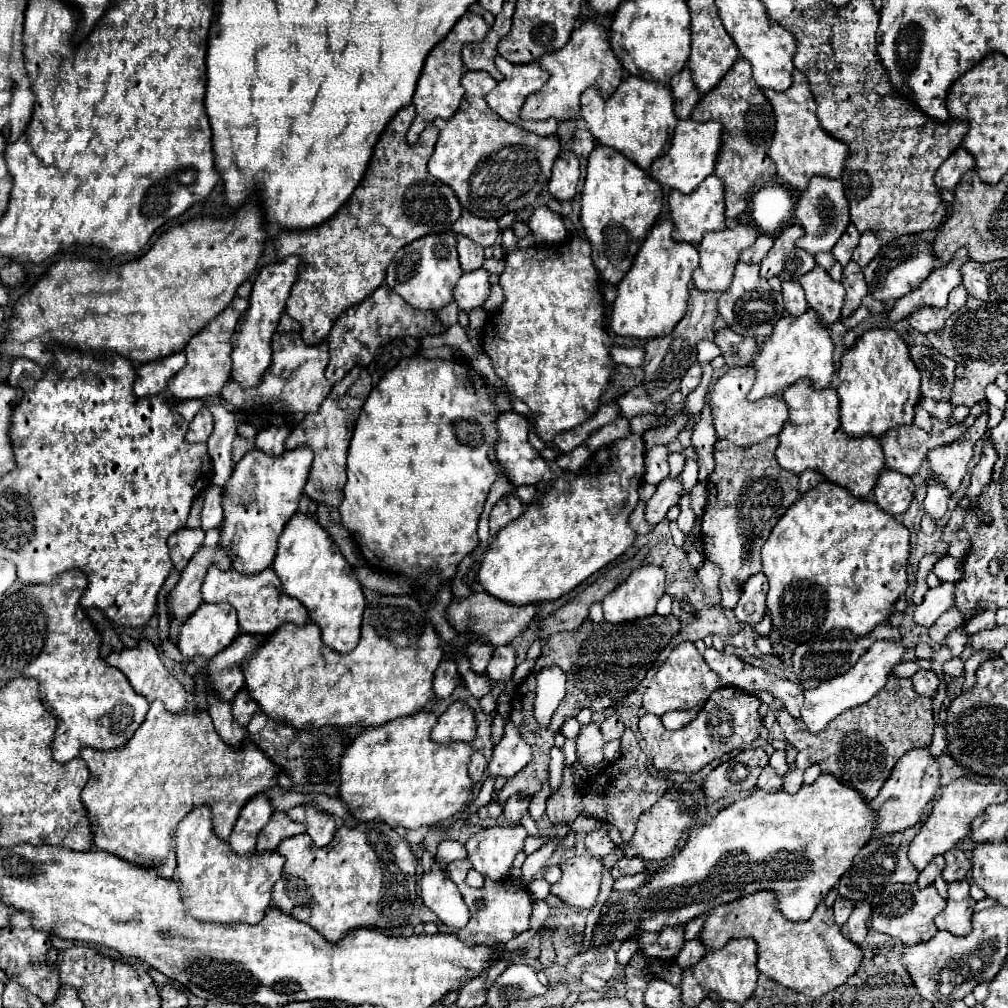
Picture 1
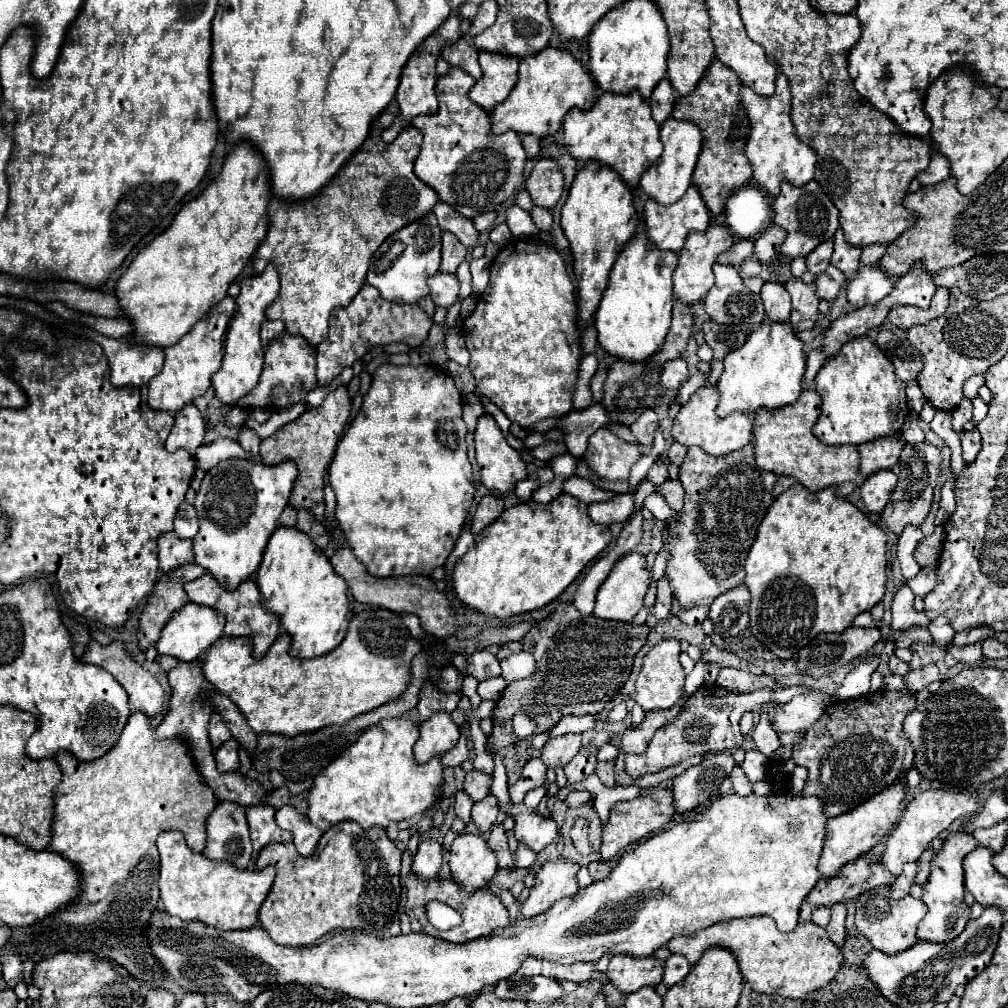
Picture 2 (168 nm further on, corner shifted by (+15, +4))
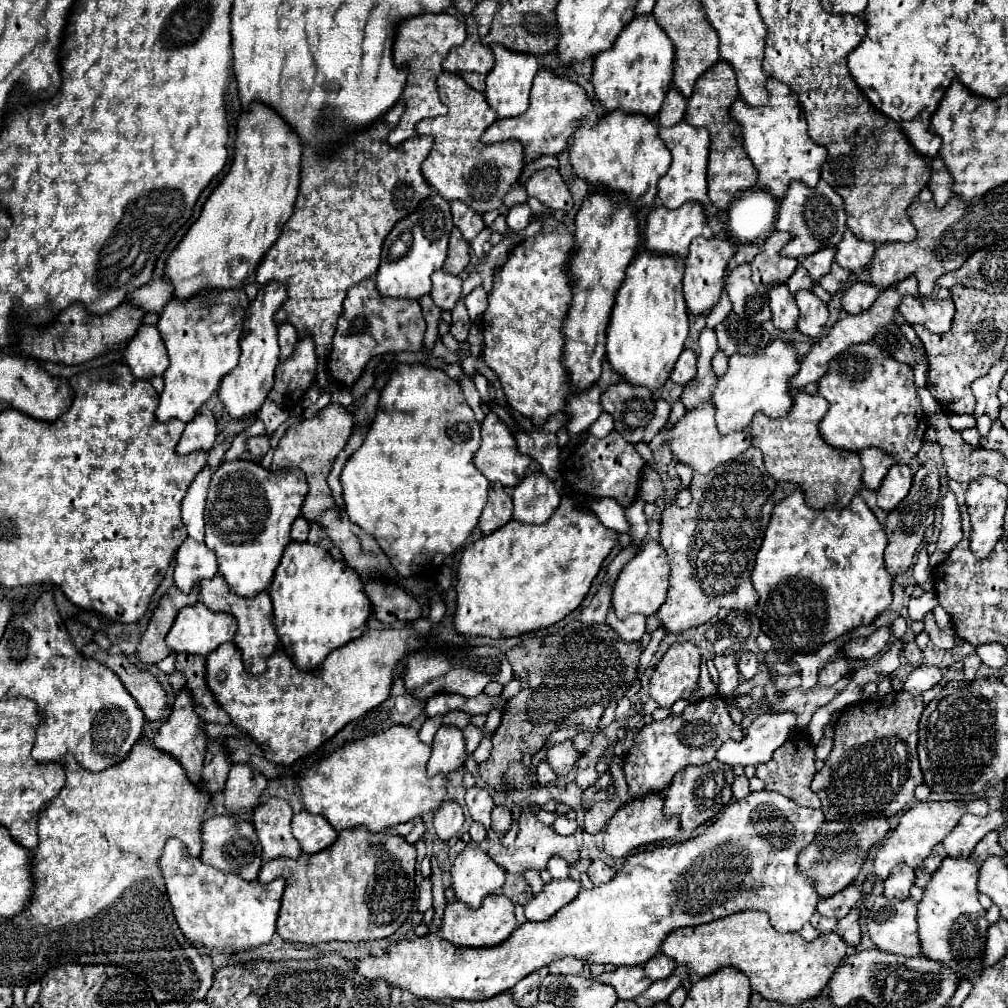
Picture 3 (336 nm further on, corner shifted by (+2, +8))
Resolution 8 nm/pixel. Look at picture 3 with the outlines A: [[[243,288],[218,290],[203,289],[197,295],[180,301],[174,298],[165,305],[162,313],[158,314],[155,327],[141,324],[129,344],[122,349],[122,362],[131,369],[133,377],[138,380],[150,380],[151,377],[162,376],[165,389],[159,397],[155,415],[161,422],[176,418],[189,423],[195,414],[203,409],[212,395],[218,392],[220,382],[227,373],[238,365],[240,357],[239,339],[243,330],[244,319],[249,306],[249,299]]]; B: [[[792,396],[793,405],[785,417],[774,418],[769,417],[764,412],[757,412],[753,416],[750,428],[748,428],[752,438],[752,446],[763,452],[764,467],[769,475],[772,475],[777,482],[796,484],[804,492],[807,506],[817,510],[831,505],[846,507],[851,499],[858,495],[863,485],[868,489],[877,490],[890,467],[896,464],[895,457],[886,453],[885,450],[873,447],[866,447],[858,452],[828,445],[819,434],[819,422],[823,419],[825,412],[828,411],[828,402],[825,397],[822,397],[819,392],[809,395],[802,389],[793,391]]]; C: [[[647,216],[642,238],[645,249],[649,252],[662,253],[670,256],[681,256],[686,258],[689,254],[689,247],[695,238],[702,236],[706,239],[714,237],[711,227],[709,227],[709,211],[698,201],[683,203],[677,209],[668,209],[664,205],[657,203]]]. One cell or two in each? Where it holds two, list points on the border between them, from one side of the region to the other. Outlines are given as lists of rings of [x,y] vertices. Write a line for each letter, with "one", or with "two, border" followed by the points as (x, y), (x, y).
A: two, border (155, 327), (166, 348), (169, 359), (168, 366), (162, 376)
B: two, border (858, 452), (857, 455), (860, 458), (861, 464), (861, 482), (863, 484)
C: one

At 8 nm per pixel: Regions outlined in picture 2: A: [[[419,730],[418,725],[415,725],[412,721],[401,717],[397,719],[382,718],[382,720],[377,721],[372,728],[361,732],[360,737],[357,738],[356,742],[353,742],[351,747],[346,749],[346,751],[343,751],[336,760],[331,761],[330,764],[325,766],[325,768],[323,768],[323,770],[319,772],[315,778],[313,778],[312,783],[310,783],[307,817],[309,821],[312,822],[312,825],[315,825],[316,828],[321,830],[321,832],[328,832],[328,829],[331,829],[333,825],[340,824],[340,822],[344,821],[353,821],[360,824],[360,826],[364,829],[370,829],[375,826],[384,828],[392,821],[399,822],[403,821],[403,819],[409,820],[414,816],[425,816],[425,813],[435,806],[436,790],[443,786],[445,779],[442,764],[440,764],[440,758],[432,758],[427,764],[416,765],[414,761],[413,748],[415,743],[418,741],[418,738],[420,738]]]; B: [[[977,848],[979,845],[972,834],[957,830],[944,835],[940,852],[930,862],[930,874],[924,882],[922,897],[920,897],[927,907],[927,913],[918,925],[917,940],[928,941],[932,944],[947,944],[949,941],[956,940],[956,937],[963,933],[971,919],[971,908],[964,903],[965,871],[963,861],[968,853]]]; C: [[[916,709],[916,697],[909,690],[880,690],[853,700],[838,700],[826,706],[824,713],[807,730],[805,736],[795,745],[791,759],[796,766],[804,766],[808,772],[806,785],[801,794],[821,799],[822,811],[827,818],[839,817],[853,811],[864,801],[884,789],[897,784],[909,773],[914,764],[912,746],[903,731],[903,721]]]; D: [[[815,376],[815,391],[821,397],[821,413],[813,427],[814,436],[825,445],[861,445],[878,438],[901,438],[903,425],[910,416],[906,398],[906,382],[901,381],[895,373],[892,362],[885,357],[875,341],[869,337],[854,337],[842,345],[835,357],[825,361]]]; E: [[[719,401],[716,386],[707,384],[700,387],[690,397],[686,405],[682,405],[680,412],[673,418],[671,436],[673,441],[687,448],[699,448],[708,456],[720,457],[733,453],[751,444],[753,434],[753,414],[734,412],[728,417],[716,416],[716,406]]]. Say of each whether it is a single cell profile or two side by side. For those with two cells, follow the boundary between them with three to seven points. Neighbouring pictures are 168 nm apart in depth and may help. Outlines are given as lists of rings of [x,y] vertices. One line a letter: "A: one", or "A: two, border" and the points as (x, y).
A: one
B: one
C: one
D: one
E: one

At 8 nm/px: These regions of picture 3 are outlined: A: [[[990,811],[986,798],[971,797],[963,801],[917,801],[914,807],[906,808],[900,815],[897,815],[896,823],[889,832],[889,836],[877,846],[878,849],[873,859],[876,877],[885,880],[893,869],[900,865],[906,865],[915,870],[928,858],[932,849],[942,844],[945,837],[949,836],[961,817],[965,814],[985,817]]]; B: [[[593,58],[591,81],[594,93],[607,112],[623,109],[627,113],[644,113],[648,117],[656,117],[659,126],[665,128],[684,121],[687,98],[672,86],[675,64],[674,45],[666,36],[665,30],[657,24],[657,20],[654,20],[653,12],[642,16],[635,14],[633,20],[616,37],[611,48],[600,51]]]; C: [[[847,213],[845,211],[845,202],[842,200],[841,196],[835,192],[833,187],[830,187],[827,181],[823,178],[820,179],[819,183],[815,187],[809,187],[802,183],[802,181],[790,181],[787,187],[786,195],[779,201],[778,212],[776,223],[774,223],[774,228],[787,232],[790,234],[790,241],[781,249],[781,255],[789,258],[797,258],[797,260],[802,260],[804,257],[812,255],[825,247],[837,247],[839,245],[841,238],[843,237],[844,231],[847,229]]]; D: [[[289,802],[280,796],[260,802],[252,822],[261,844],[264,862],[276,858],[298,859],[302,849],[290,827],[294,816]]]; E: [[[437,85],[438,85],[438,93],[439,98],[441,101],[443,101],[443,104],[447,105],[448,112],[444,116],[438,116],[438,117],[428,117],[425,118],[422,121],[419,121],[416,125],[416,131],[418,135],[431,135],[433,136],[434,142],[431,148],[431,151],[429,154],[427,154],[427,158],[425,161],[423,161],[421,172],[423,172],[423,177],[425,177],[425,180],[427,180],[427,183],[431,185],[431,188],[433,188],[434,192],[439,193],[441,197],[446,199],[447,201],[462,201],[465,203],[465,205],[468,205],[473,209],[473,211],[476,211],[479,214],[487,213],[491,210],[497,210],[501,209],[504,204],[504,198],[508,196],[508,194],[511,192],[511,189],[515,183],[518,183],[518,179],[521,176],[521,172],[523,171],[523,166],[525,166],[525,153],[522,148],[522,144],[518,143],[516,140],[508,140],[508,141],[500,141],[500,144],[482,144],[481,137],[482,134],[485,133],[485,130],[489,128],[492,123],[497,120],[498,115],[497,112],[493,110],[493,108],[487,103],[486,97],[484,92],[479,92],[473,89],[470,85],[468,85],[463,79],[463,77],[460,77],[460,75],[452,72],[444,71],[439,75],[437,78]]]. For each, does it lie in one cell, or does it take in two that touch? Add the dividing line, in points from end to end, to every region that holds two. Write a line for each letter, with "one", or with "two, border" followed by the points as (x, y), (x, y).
A: one
B: two, border (671, 85), (664, 96), (656, 116)
C: one
D: one
E: one

